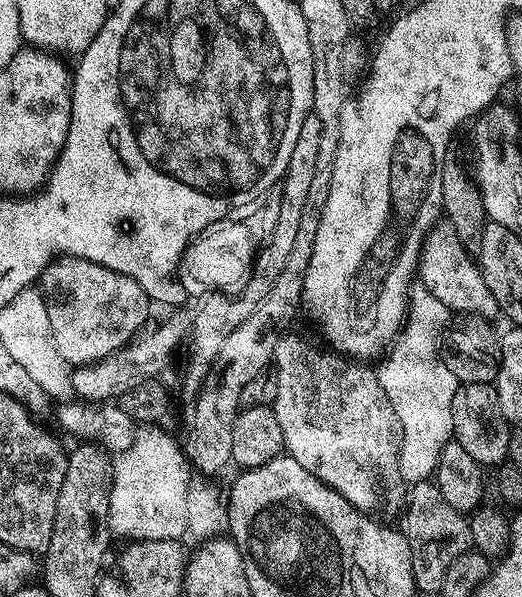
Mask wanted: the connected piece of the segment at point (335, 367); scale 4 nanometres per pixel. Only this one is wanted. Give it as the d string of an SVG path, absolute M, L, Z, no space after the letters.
M282 333L277 340L277 347L274 350L275 369L277 368L277 390L272 395L271 405L275 412L275 420L279 420L279 428L283 428L283 440L285 441L284 453L290 458L299 460L307 472L311 472L323 484L327 484L335 492L339 492L352 506L366 512L384 512L386 515L393 516L402 509L403 503L407 498L407 483L401 476L401 425L383 392L383 388L377 379L376 369L362 364L360 361L347 358L343 354L338 354L332 348L324 345L316 346L313 342L308 342L305 338L300 338L297 334Z

